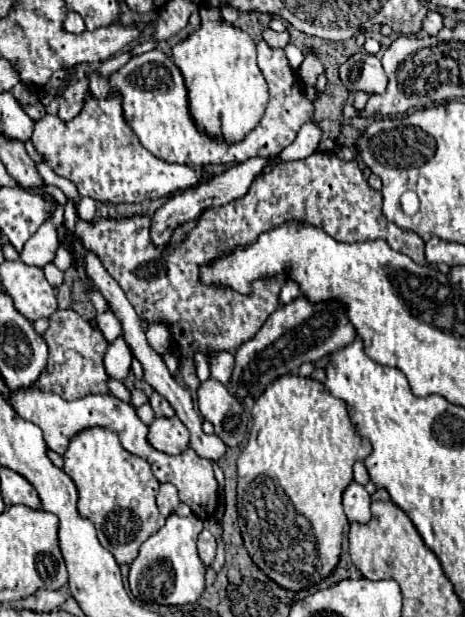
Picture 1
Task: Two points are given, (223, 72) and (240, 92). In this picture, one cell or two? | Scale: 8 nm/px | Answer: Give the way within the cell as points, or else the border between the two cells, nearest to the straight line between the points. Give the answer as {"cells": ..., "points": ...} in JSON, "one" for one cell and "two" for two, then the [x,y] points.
{"cells":"one","points":[[233,82]]}

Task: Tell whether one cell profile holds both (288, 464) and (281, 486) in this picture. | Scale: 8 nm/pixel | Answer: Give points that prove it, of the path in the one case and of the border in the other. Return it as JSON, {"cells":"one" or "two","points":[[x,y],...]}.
{"cells":"one","points":[[285,475]]}

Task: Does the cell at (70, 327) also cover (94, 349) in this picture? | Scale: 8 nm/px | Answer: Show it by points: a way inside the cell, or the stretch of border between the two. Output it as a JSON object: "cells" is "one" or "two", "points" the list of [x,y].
{"cells":"one","points":[[78,343]]}

